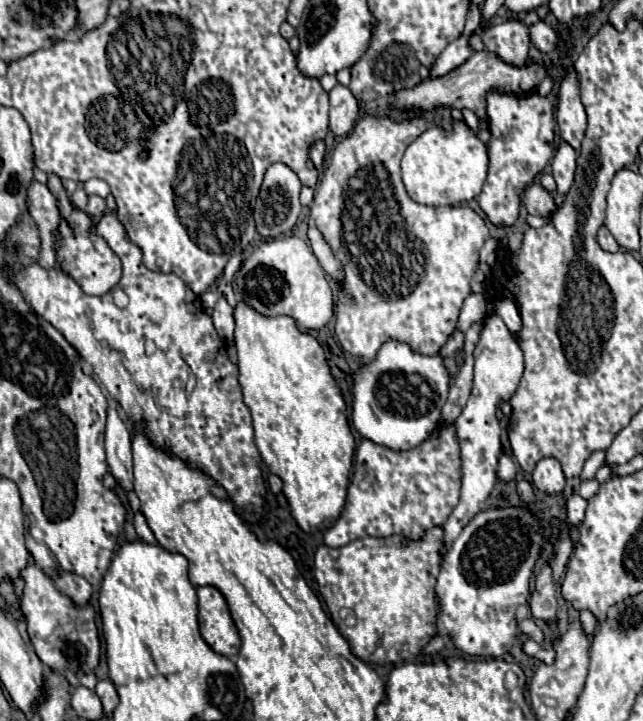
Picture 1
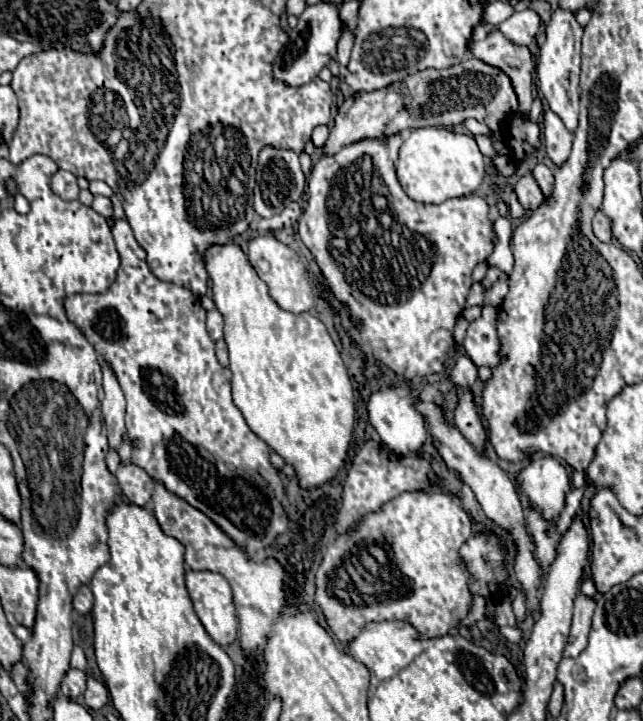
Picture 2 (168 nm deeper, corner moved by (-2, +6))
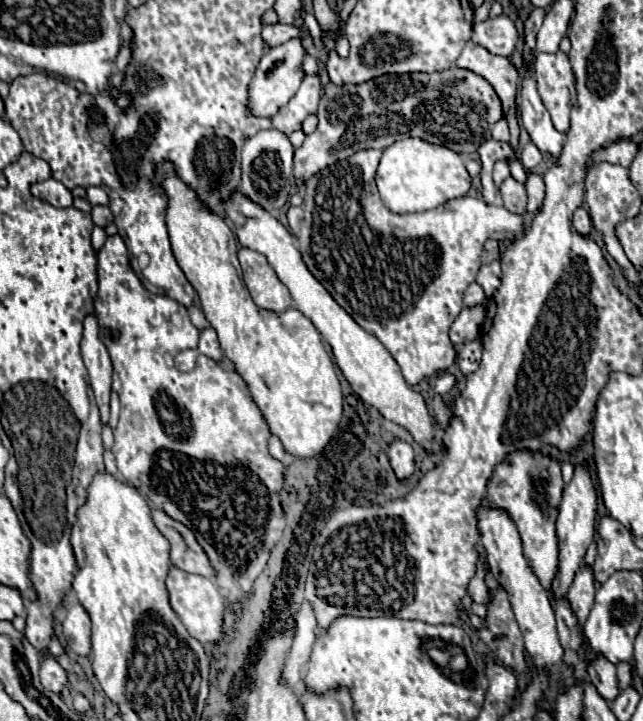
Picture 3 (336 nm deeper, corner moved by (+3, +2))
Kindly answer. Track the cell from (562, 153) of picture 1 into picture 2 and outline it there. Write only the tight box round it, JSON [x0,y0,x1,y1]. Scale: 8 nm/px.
[542,109,574,167]

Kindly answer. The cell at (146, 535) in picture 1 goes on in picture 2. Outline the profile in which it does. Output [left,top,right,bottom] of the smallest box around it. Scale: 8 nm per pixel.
[116,465,152,507]

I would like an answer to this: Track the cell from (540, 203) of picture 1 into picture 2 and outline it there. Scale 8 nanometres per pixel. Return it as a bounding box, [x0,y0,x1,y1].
[516,173,544,211]

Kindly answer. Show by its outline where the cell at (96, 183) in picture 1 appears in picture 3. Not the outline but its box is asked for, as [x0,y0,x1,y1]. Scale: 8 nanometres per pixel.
[87,187,109,205]

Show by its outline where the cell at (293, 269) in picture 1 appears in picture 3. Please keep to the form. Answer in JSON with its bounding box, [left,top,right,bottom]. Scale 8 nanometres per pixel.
[239,247,291,313]

